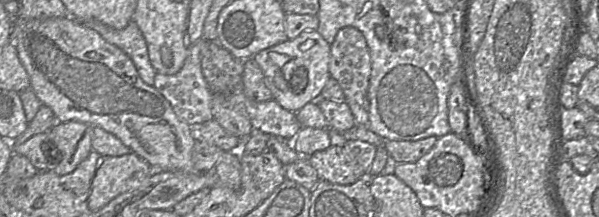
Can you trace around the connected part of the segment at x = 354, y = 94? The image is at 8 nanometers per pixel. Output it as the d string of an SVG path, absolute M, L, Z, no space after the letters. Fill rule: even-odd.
M351 26L339 30L330 45L329 73L342 87L345 101L364 104L368 109L371 59L361 31Z

